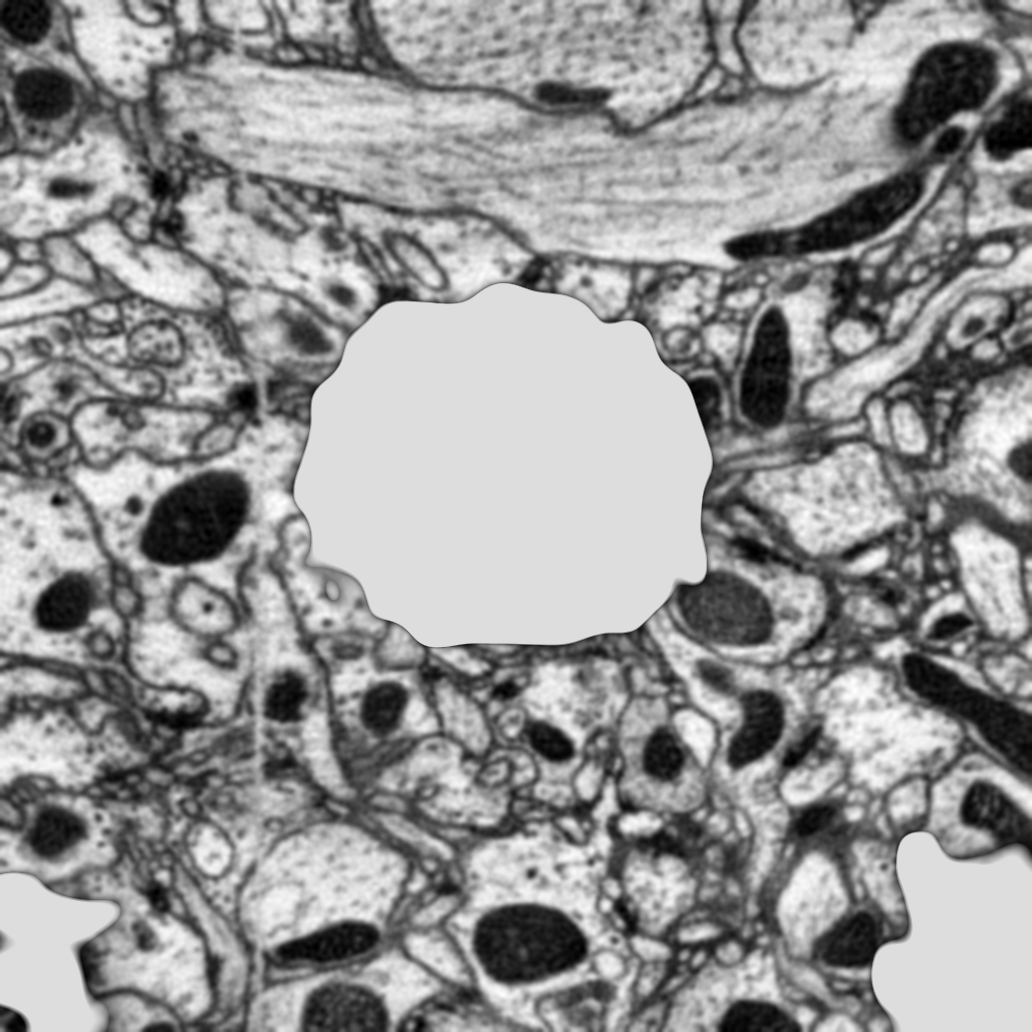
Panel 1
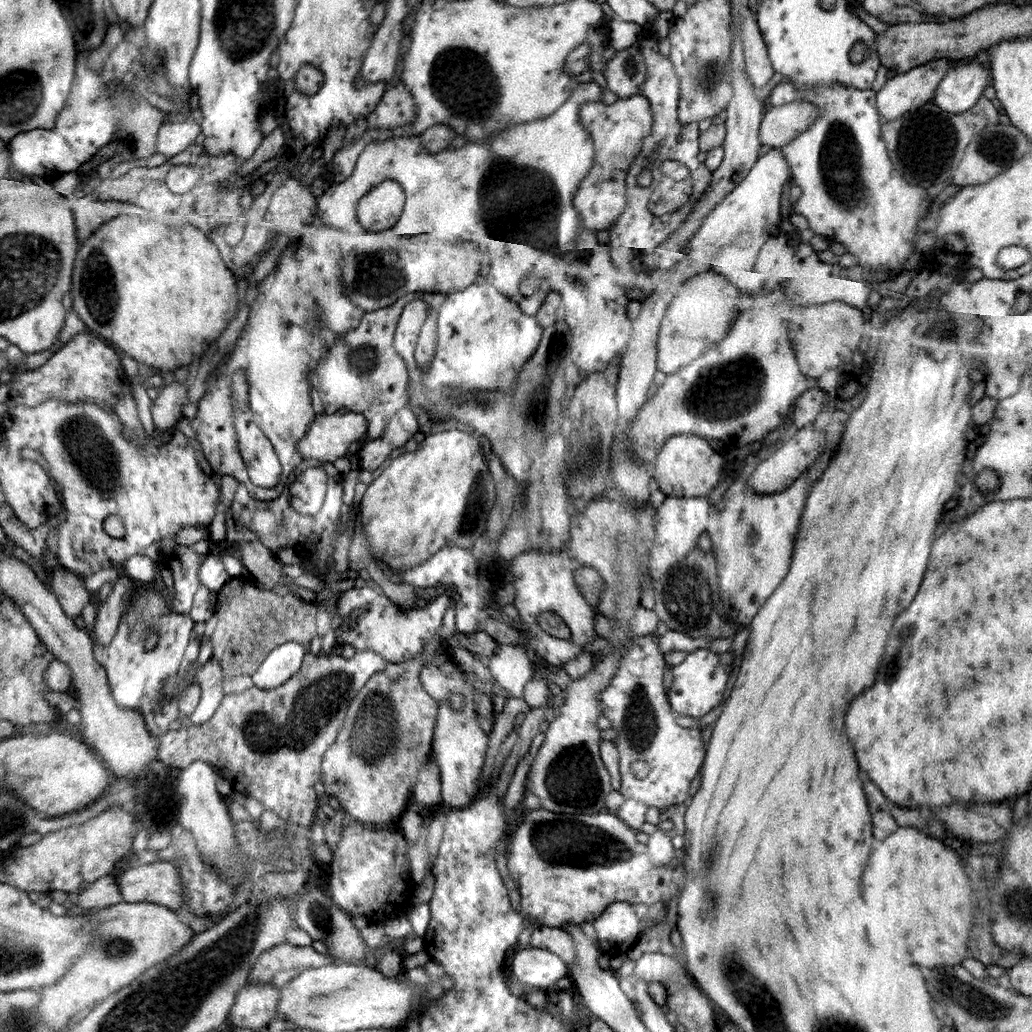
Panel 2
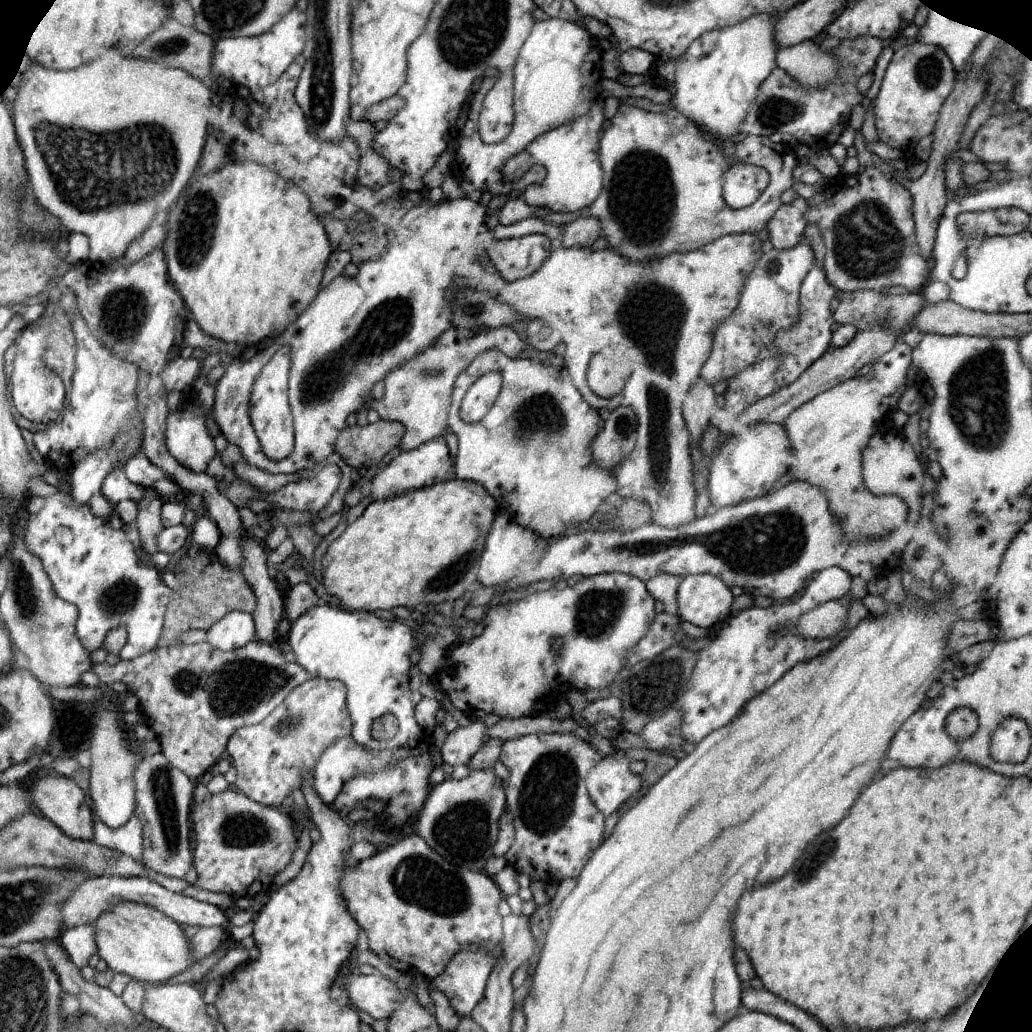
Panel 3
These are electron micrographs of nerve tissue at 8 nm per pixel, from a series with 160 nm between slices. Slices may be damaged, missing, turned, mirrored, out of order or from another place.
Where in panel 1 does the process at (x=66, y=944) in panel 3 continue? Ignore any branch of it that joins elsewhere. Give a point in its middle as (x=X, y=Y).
(x=1016, y=676)

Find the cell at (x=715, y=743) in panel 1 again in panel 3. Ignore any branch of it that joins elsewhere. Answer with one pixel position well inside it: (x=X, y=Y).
(x=234, y=630)

